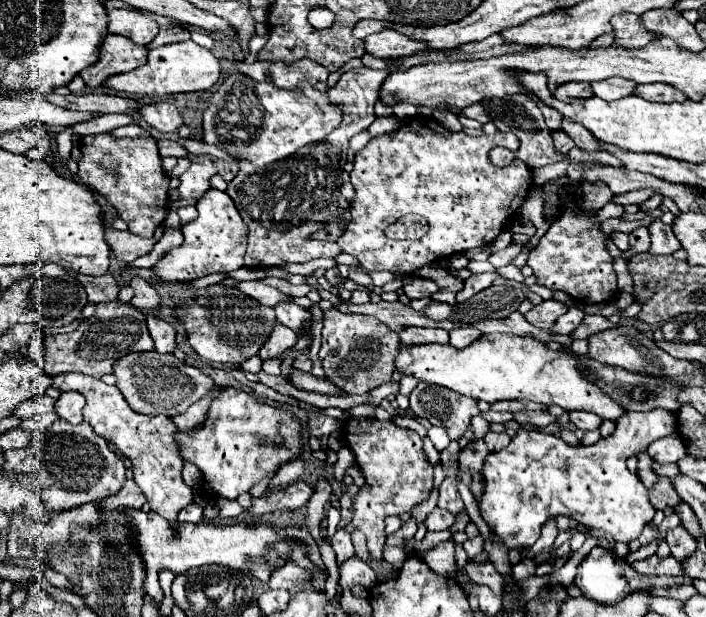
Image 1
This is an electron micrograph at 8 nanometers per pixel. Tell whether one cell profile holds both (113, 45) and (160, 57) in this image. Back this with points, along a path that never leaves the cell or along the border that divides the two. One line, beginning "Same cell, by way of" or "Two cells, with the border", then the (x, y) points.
Two cells, with the border (103, 85), (107, 78), (110, 78), (115, 74), (131, 72), (132, 69), (139, 68), (139, 66), (144, 66), (147, 63), (148, 50)

